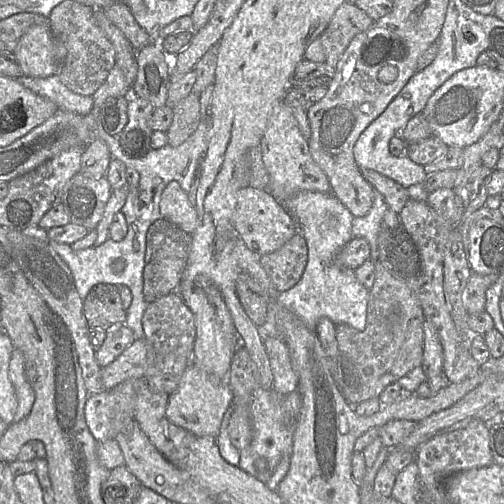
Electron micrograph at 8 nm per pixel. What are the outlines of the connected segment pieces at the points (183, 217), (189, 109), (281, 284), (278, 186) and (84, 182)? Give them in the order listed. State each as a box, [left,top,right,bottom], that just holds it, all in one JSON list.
[[158,181,195,234],[166,93,200,147],[259,233,307,293],[259,102,331,207],[62,175,112,230]]

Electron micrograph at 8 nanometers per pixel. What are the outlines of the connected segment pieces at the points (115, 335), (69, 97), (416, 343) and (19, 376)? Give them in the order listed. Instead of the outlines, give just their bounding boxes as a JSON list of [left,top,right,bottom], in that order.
[[95,323,135,368],[16,74,93,115],[333,261,425,405],[8,349,35,422]]

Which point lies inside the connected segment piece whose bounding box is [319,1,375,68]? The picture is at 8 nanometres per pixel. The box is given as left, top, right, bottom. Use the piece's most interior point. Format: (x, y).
(348, 20)

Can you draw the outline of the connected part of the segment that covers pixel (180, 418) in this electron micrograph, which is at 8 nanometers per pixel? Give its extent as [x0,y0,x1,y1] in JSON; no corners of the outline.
[166,363,233,437]

